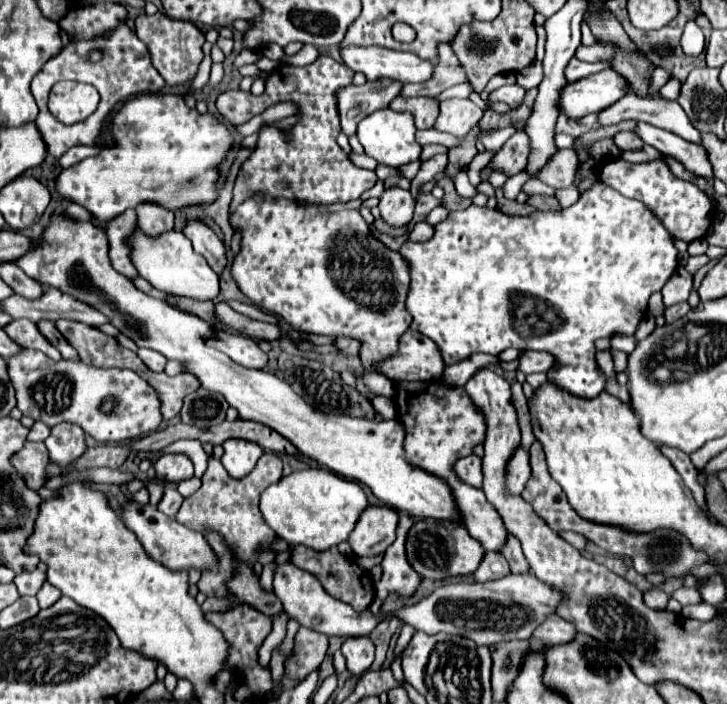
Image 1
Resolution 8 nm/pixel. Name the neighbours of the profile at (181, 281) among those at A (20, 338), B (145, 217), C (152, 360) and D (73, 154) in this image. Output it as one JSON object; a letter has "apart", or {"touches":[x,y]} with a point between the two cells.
{"A":"apart","B":{"touches":[152,235]},"C":"apart","D":"apart"}

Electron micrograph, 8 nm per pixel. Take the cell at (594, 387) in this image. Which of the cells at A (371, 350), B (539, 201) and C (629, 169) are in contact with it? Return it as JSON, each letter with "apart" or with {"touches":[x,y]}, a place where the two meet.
{"A":{"touches":[408,287]},"B":{"touches":[549,210]},"C":{"touches":[640,202]}}

